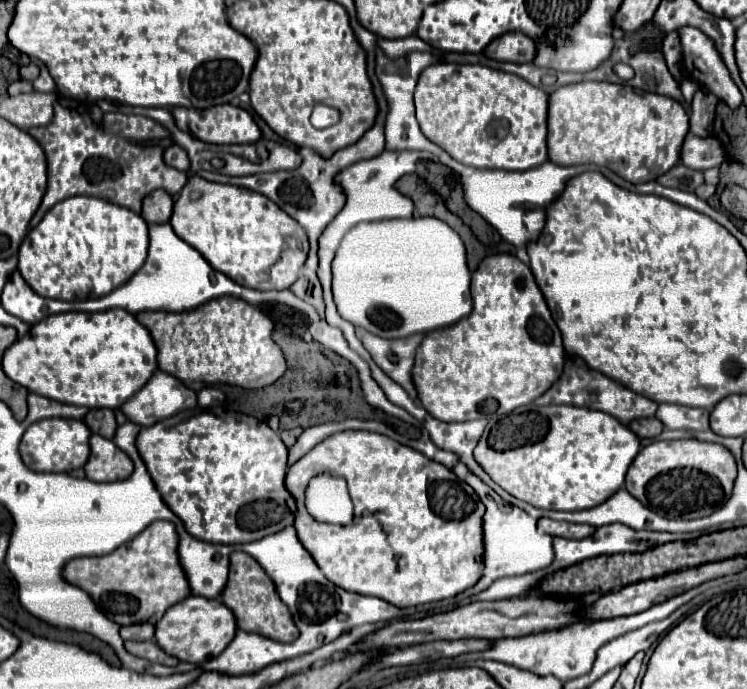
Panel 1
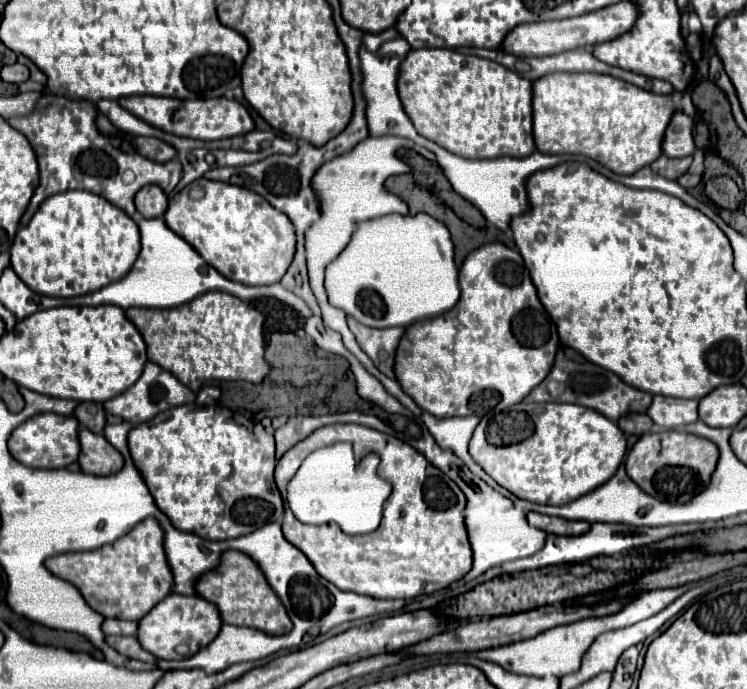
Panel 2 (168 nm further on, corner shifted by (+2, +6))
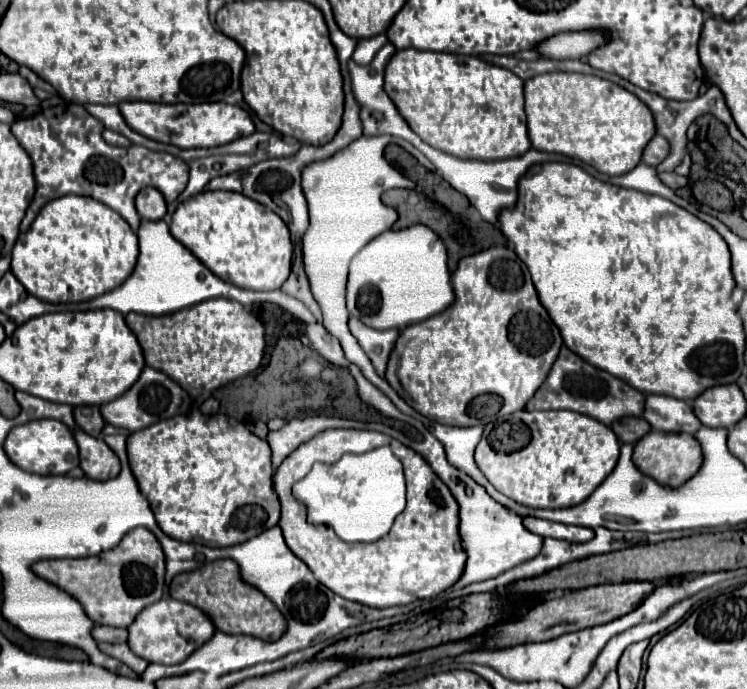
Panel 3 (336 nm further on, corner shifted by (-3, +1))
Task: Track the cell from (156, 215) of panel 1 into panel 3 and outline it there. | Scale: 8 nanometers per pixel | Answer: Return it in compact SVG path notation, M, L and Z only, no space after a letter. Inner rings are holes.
M144 188L136 196L136 210L144 220L162 220L166 214L164 196L156 188Z

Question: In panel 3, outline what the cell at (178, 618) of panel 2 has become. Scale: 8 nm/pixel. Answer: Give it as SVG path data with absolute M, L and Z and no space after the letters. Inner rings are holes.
M162 598L160 602L144 608L128 626L128 646L134 654L146 658L148 662L180 664L208 638L212 638L214 630L214 624L196 606L178 602L174 598Z

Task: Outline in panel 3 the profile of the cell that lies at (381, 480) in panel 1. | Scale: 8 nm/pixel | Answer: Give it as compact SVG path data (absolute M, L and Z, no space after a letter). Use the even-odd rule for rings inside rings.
M324 430L300 444L278 466L274 472L274 490L282 504L278 526L282 528L288 548L312 570L316 580L324 580L326 588L346 600L372 608L410 604L444 592L464 572L466 552L458 534L458 502L420 454L386 434L372 430ZM378 446L392 446L406 476L406 508L400 518L396 518L392 530L380 538L380 542L348 544L336 538L336 532L330 526L310 524L306 520L306 506L292 494L292 486L302 474L308 474L314 462L336 462L340 452L366 452Z

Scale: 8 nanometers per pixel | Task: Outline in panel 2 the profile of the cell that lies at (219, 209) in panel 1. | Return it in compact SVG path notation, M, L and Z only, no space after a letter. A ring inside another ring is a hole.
M201 177L183 187L169 201L165 223L223 277L245 285L279 283L295 255L297 235L291 219L271 207L269 201L263 201L259 193L231 183Z

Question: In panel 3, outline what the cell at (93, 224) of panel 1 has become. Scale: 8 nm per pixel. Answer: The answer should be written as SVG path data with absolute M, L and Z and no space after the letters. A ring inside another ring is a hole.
M62 196L44 204L28 232L20 234L12 250L12 274L22 282L22 286L40 300L46 302L82 302L96 298L112 288L120 286L134 270L138 258L138 238L128 226L128 222L108 208L106 204L90 196Z

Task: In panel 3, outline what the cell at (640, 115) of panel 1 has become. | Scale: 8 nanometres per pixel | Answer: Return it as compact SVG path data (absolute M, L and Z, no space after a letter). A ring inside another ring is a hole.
M576 72L540 74L524 82L524 100L526 100L524 110L528 120L528 138L532 148L578 158L590 166L596 166L598 172L608 176L620 176L630 172L640 162L640 150L644 150L644 142L648 142L648 138L652 138L656 133L654 118L648 106L644 106L628 90L598 76Z

